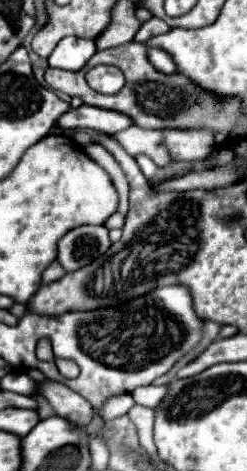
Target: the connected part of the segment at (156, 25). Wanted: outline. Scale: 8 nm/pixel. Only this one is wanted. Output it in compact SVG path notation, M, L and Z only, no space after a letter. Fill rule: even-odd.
M151 18L147 20L145 24L141 24L139 32L135 34L135 42L147 42L151 36L157 36L157 34L165 34L169 32L171 28L161 20L161 18Z

